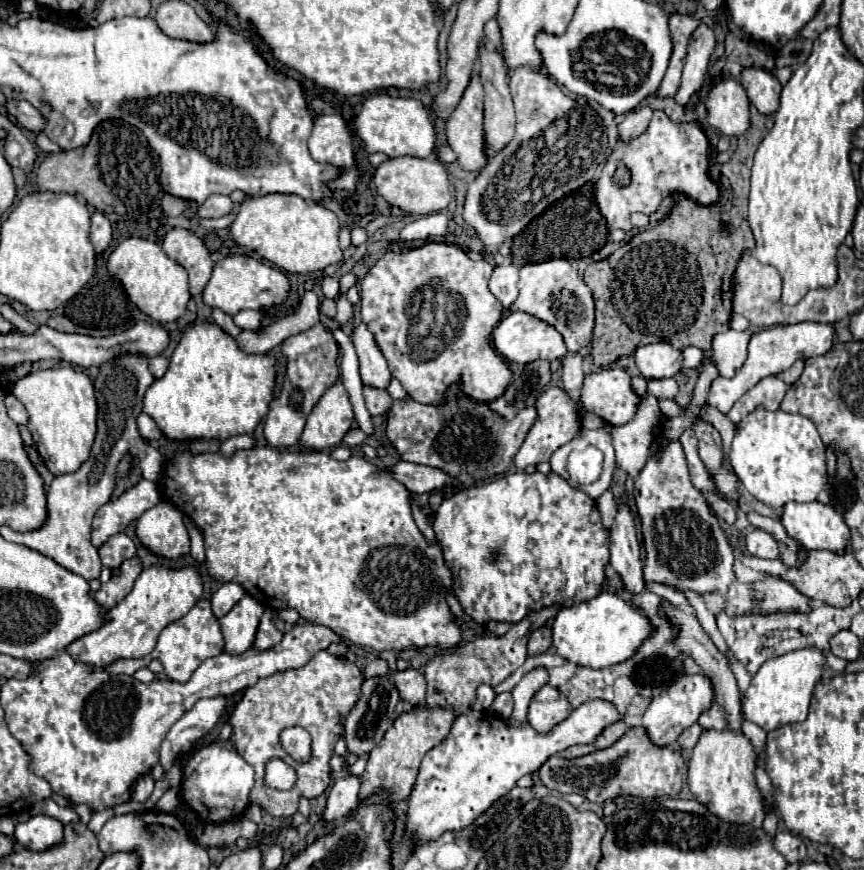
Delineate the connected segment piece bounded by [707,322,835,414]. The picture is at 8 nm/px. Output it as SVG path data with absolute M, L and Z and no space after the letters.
M797 322L797 324L777 324L777 326L769 326L769 328L759 328L751 332L749 338L749 356L743 364L743 368L733 376L733 378L715 378L707 396L707 402L711 402L711 406L715 406L719 412L727 414L733 404L749 390L753 388L761 378L765 376L773 376L779 374L783 370L787 370L795 360L799 358L811 358L811 356L819 356L819 354L827 354L833 346L835 340L835 330L831 324L819 324L819 322Z

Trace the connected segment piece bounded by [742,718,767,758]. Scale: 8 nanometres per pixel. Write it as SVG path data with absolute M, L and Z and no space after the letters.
M744 718L742 722L742 732L751 741L756 753L756 758L758 758L765 747L767 733L761 727L758 728L756 724Z

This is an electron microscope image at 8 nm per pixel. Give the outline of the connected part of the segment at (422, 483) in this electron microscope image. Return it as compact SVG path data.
M399 460L393 466L387 466L385 472L391 474L397 482L405 484L409 488L409 492L417 492L417 494L431 492L431 490L435 490L439 486L445 486L445 484L459 486L457 480L449 478L445 472L441 472L437 468L423 466L423 464L413 464L413 462L405 462L405 460Z

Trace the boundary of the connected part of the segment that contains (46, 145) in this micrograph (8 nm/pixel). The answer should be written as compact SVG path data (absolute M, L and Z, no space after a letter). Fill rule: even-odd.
M37 132L35 134L35 144L43 150L43 152L59 152L59 146L55 142L51 142L45 132Z

